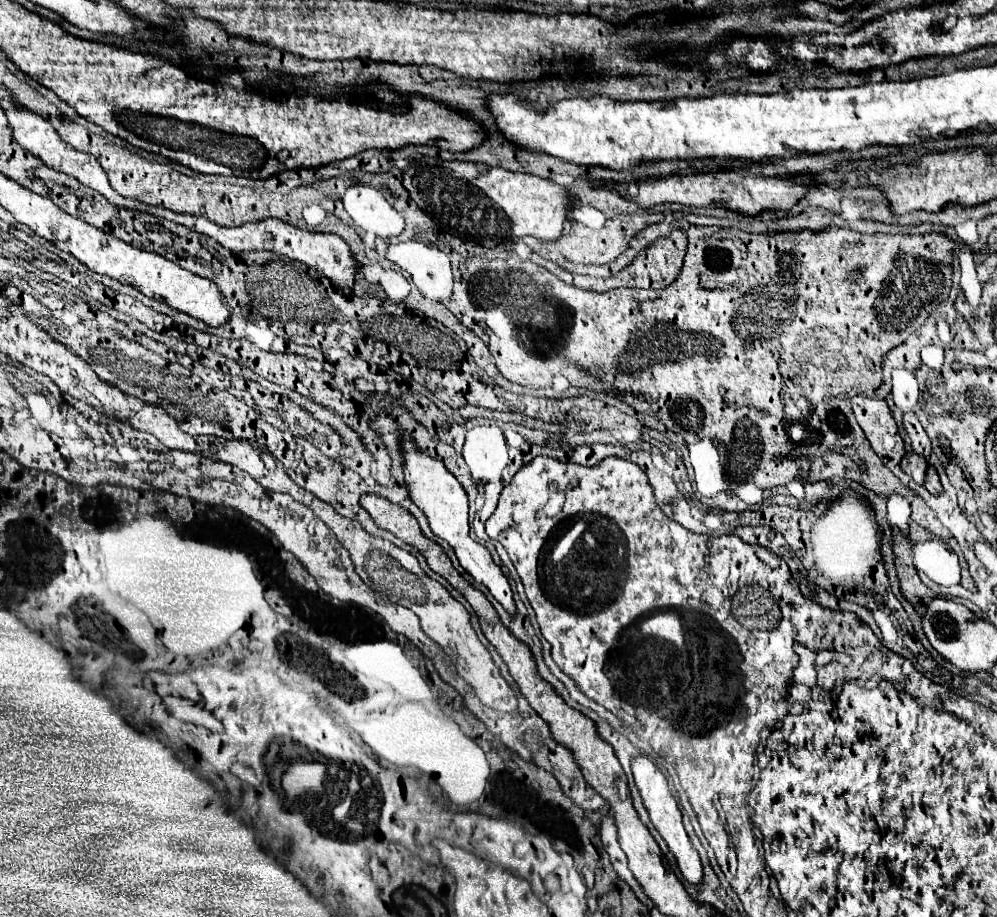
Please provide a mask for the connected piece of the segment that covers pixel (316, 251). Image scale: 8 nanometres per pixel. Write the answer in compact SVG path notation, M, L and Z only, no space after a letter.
M273 218L273 244L293 244L293 260L305 260L307 266L321 264L321 260L325 260L325 276L333 284L341 286L343 290L353 292L359 264L343 238L339 238L337 234L317 234L317 232L305 230L305 232L293 232L293 240L285 240L285 236L289 236L289 232L285 232L285 228L289 228L289 224L281 224L279 218Z

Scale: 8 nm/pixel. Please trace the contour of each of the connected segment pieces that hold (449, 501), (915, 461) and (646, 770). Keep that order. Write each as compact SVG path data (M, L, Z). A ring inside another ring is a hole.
M405 438L403 440L403 454L405 454L405 482L409 486L409 496L411 500L427 514L429 518L429 526L431 530L449 542L449 546L455 550L459 564L483 586L489 588L489 592L495 596L495 600L499 600L507 612L515 612L515 602L513 602L513 594L509 588L507 578L503 576L501 568L493 562L489 550L475 542L469 536L469 516L467 516L467 494L463 490L463 486L457 482L457 478L443 466L443 462L429 458L427 454L419 452L415 448L415 444Z
M909 452L909 454L901 460L901 468L903 468L903 472L909 474L917 484L923 484L923 482L925 482L925 472L927 472L927 468L929 468L929 462L927 462L923 456L919 456L919 454L915 454L915 452Z
M639 756L633 760L633 776L635 776L635 784L641 792L641 798L643 798L643 804L647 806L649 810L649 816L651 816L651 822L653 826L661 832L661 836L665 838L665 842L669 844L669 850L675 854L675 860L679 864L679 870L681 874L693 882L693 884L701 884L701 860L699 860L699 854L697 850L693 848L693 844L689 842L687 838L687 832L683 828L683 816L681 816L681 808L677 804L677 800L673 798L669 786L667 786L667 778L663 776L663 772L647 758L647 756Z

